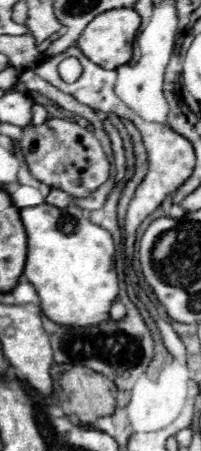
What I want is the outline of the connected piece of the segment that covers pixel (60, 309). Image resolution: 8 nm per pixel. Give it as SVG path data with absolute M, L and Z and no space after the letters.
M40 204L32 208L20 210L26 234L30 234L28 240L28 258L24 266L26 280L36 288L40 296L42 312L56 320L56 324L68 324L68 326L88 326L88 324L100 324L100 320L108 320L108 312L112 302L118 298L118 276L112 266L114 256L114 242L108 230L102 226L96 226L88 220L88 214L84 214L82 208L76 204L70 204L68 208L56 208L52 204Z

